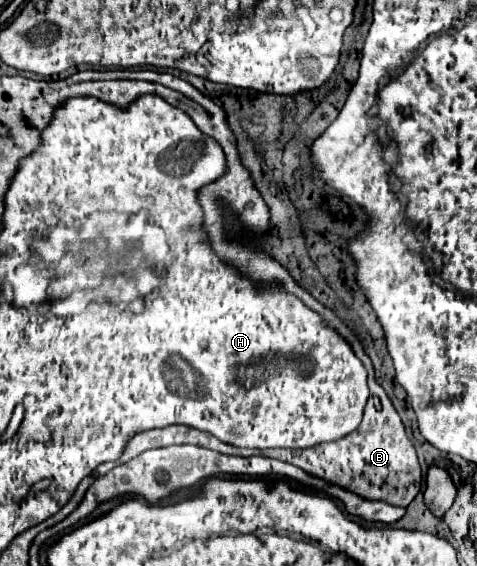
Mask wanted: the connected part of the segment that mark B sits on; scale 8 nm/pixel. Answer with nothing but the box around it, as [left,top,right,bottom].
[263,406,421,506]

